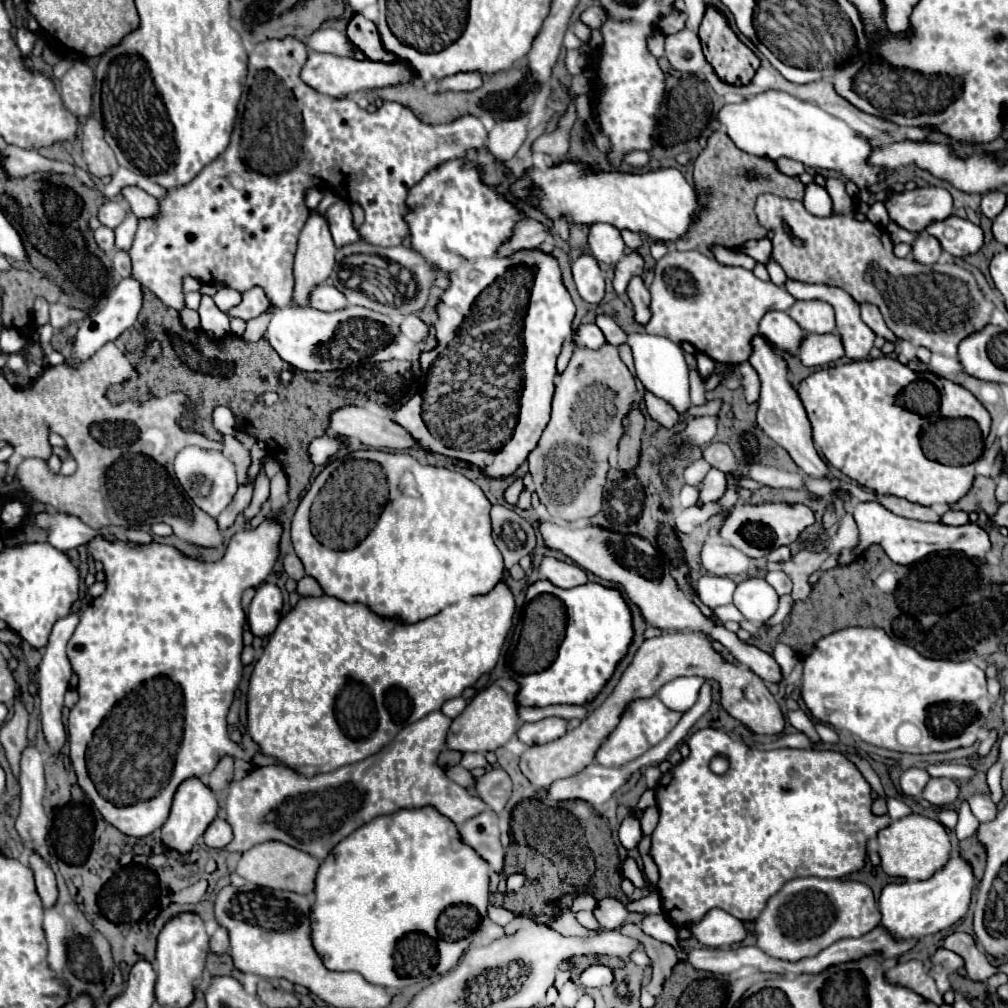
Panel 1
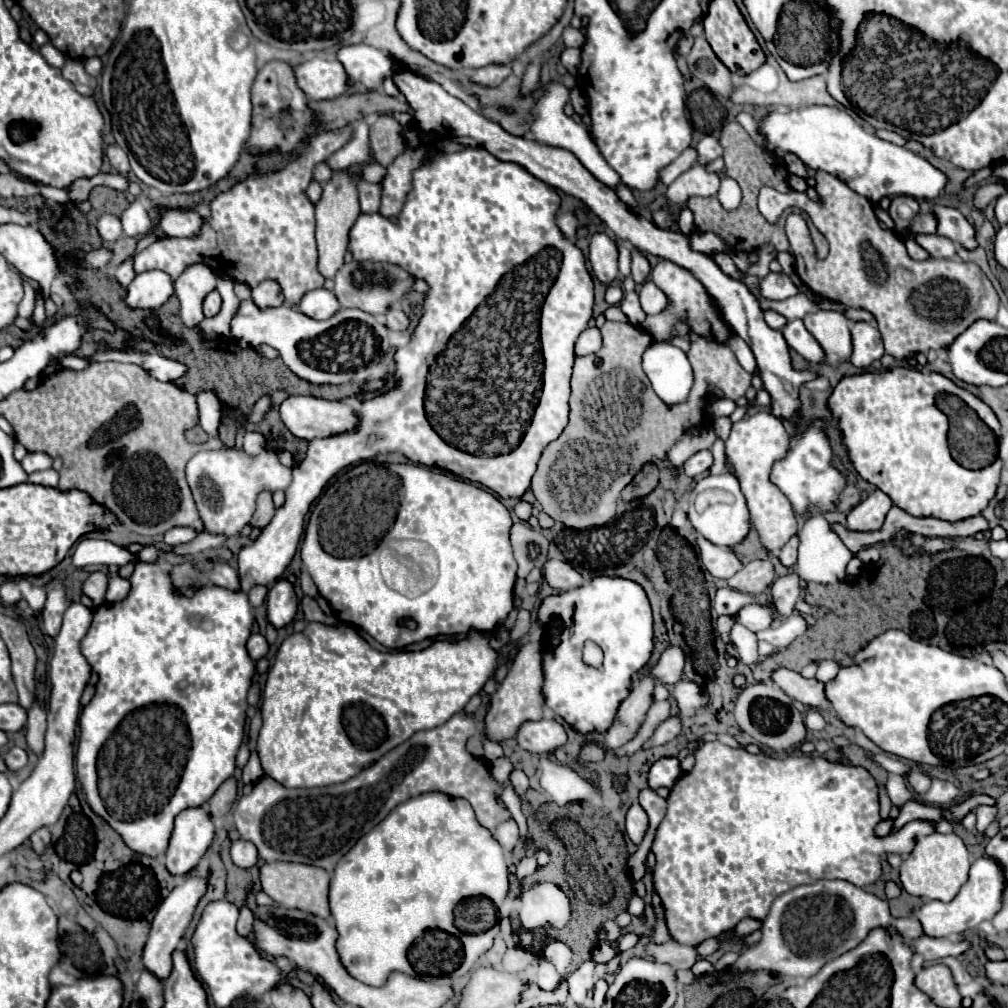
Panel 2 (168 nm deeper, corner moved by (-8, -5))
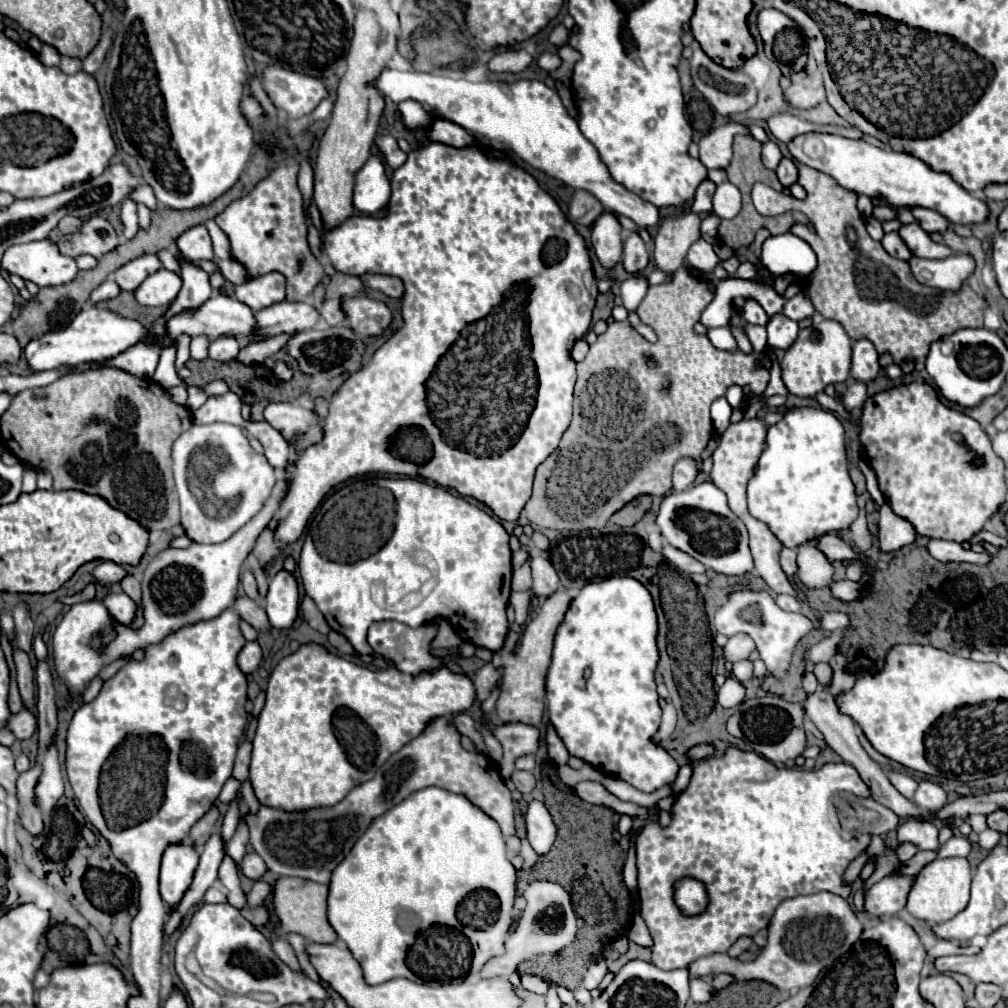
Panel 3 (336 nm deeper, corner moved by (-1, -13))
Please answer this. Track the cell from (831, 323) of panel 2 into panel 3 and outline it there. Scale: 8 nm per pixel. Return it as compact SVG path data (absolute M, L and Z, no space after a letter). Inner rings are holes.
M819 318L813 320L809 328L803 328L781 360L781 378L789 394L799 398L813 398L823 392L825 386L845 382L851 370L851 344L851 338L835 320Z

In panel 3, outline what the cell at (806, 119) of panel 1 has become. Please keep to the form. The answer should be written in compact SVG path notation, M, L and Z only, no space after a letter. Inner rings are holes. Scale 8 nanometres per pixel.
M801 134L789 142L789 150L797 162L833 176L843 188L869 198L885 198L885 202L893 208L923 206L937 210L949 222L965 226L979 224L989 218L989 206L985 200L979 200L963 190L947 172L935 172L911 154L885 152L863 140L849 140L831 134Z

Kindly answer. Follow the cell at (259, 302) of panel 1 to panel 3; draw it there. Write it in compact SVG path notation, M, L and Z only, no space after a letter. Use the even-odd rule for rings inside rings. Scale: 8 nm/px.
M279 272L263 274L241 286L235 286L235 296L239 302L247 304L251 310L267 308L275 302L285 300L285 278Z

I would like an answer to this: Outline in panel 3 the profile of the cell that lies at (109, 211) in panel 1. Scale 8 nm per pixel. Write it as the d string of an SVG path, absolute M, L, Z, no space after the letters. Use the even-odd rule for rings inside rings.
M101 216L89 218L87 222L83 222L83 226L75 234L63 236L57 242L59 252L67 254L69 258L79 258L81 254L91 254L95 258L101 258L103 254L115 250L117 244L119 240L113 226ZM99 230L107 230L107 234L101 236Z

